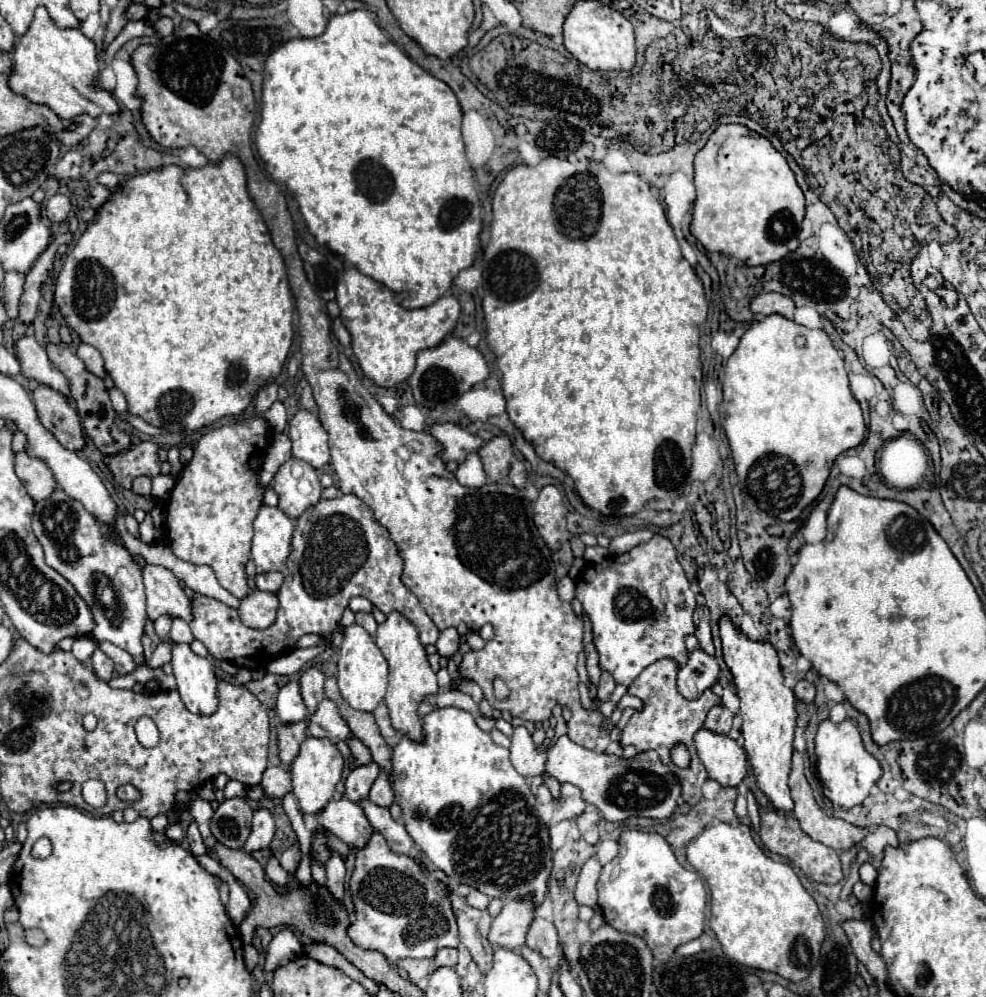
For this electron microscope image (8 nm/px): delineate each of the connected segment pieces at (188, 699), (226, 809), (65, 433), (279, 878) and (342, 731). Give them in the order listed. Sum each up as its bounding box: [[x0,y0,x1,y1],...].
[[173,643,217,715],[211,797,253,849],[33,385,85,451],[265,857,289,887],[305,699,351,741]]

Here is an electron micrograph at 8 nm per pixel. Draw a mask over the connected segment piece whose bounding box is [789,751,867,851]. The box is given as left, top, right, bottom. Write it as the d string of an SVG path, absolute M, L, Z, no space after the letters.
M799 751L793 753L793 763L791 763L791 773L789 773L789 789L791 789L791 797L795 801L795 807L793 807L793 817L799 821L801 829L813 837L813 841L821 841L823 845L835 849L835 851L843 851L843 849L849 849L853 847L853 843L857 843L859 839L863 839L867 835L867 829L861 829L861 827L853 827L849 823L845 823L843 819L835 819L835 817L829 817L825 815L815 799L813 799L813 793L811 793L811 787L803 775L803 757Z

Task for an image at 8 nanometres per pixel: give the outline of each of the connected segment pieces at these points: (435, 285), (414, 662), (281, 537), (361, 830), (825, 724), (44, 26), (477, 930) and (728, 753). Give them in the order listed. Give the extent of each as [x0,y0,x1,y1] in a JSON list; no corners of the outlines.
[[254,9,483,309],[375,611,439,741],[251,505,291,573],[315,797,373,849],[815,719,881,809],[9,7,117,119],[449,895,493,975],[695,729,747,787]]

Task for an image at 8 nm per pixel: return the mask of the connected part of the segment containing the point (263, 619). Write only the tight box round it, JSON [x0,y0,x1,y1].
[239,591,277,629]

